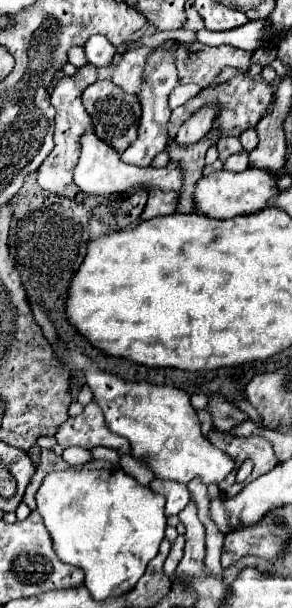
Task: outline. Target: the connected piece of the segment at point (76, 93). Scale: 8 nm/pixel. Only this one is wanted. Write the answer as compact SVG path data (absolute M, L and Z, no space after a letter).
M84 66L78 70L76 76L64 76L58 80L58 84L52 90L52 104L56 108L56 132L54 132L54 150L48 154L48 158L42 162L42 166L38 168L38 184L44 190L62 194L62 196L78 196L78 188L72 182L72 170L78 162L78 150L80 150L80 136L82 132L90 126L90 116L86 114L86 108L80 102L82 90L88 88L92 82L96 80L96 66Z

